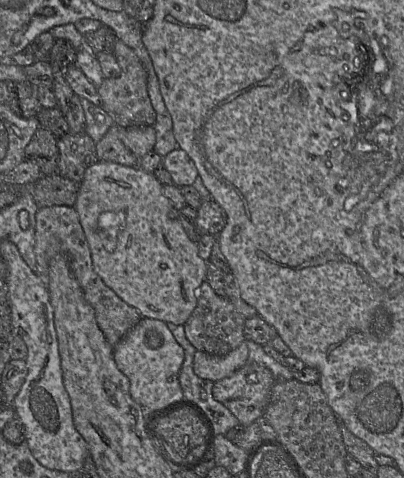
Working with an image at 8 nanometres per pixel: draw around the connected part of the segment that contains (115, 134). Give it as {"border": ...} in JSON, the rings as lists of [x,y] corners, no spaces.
{"border":[[[114,124],[96,143],[99,161],[115,162],[125,166],[139,166],[139,160],[119,139],[122,127]]]}

